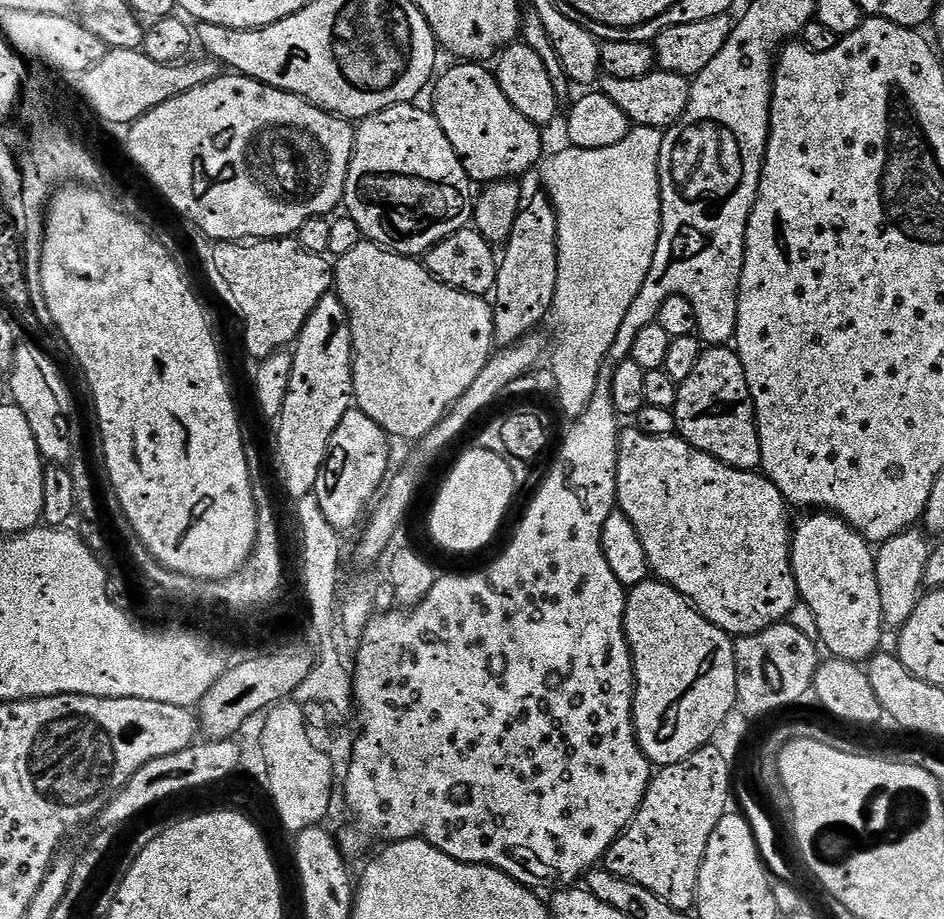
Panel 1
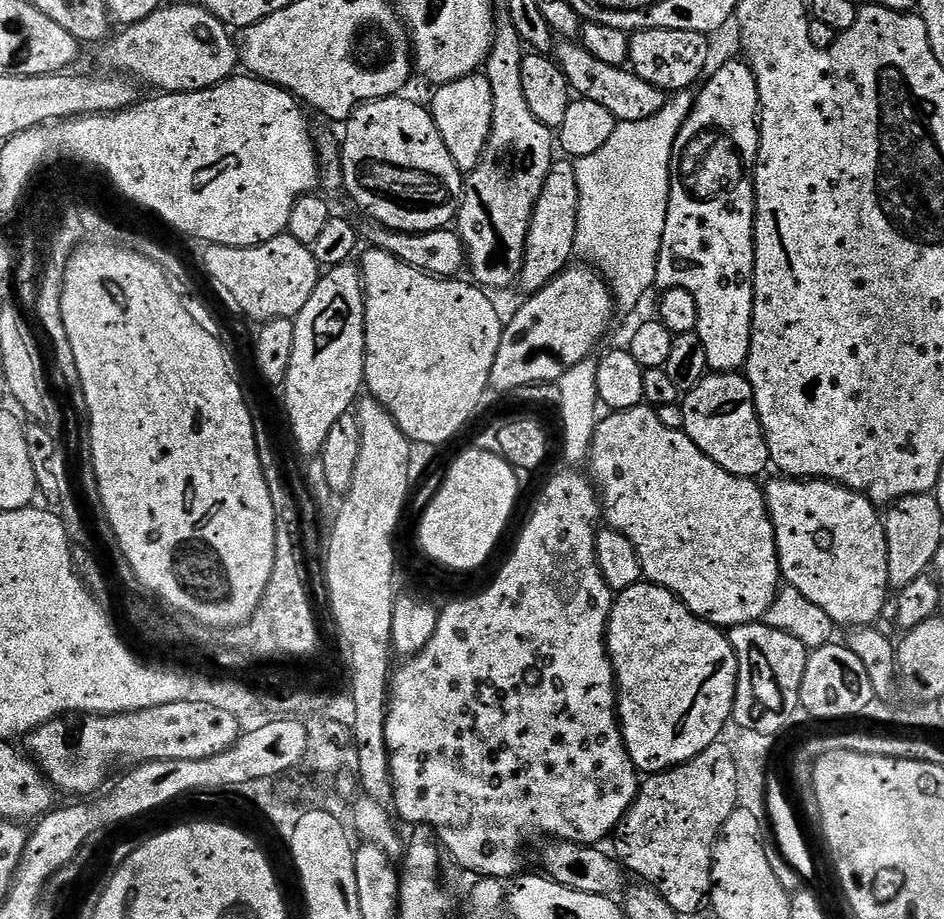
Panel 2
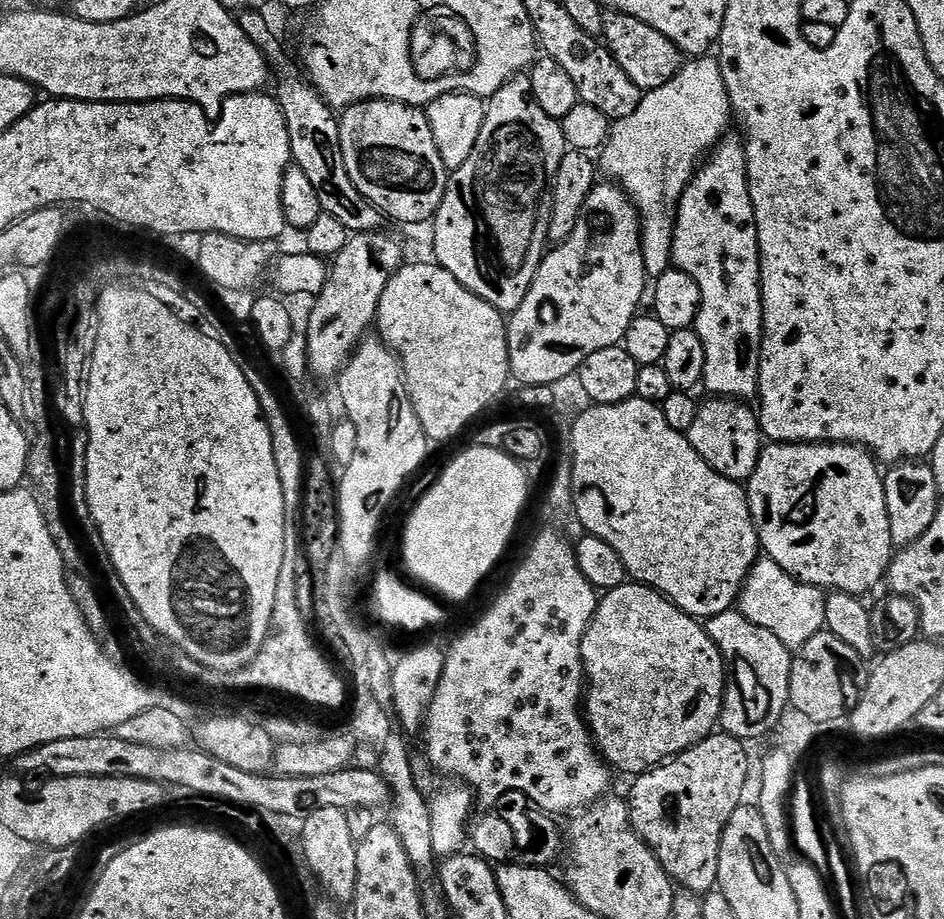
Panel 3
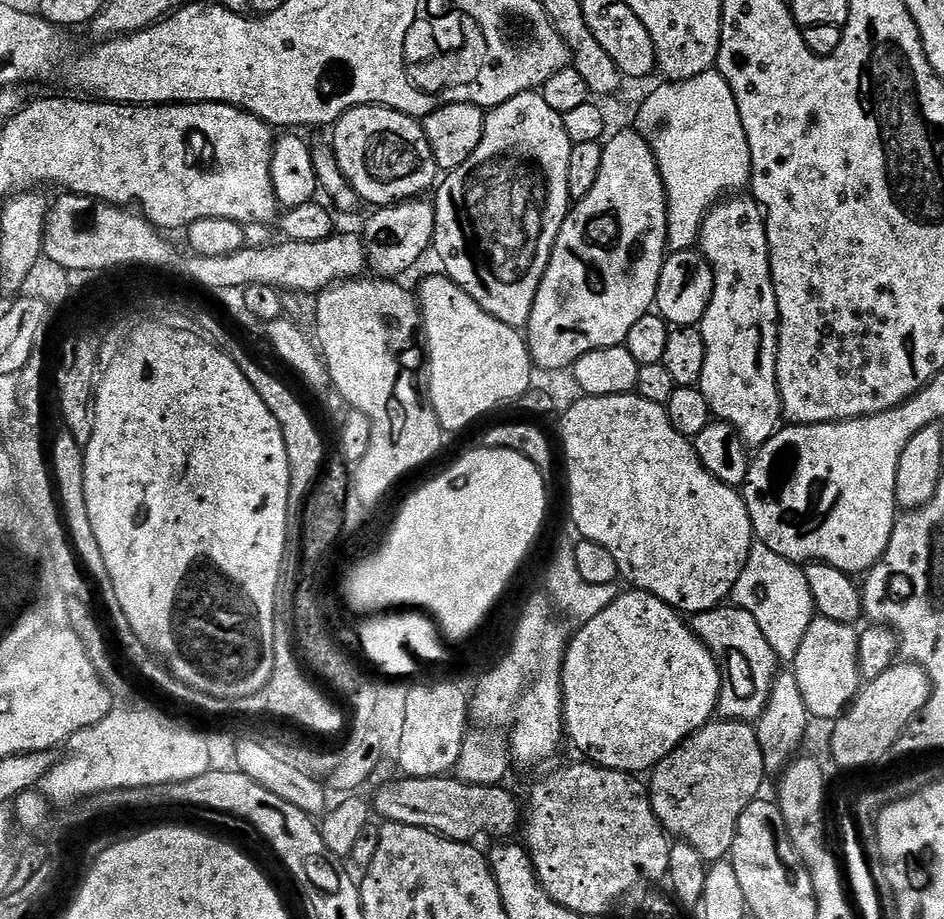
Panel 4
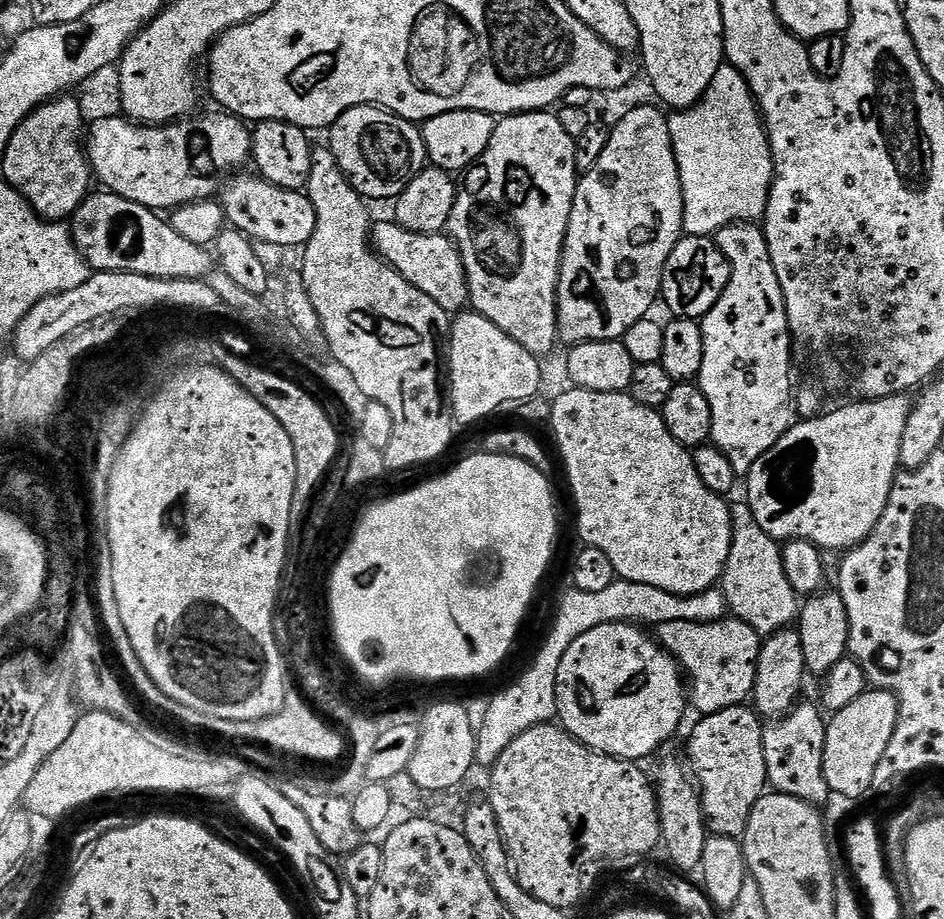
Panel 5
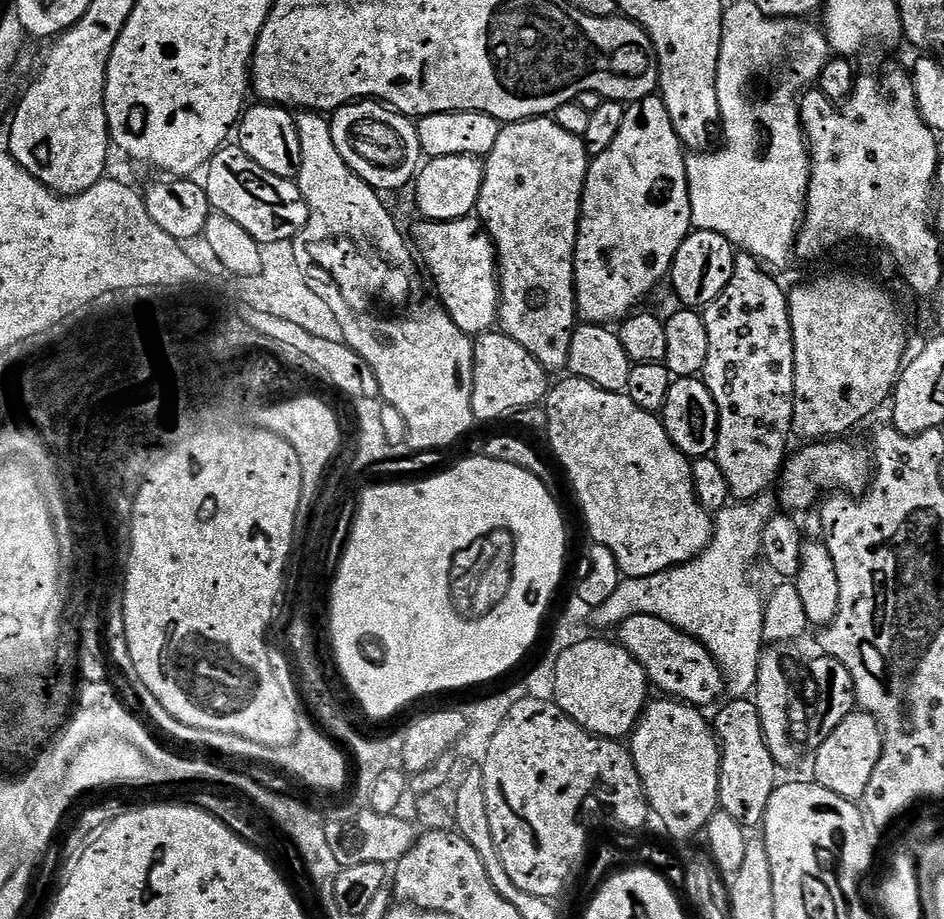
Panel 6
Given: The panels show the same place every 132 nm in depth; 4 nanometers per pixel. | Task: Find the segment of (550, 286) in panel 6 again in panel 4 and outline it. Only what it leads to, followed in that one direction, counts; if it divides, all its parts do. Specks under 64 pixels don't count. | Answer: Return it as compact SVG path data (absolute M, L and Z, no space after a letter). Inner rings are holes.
M540 90L523 92L514 98L510 98L510 102L502 102L485 115L482 142L478 142L474 154L470 154L470 158L466 158L466 162L462 162L462 166L458 166L454 171L447 173L435 189L435 192L437 191L436 197L434 197L436 221L434 222L432 248L434 253L436 252L437 258L440 259L441 266L444 267L441 268L443 275L453 280L462 290L466 290L466 294L470 294L470 298L474 298L474 302L478 302L478 306L482 306L482 310L486 310L486 314L498 318L498 322L506 322L506 326L517 330L524 330L528 325L528 319L534 308L535 292L539 288L539 283L542 282L543 275L546 274L555 240L558 238L563 222L570 211L570 197L566 177L570 171L572 148L572 140L564 129L563 115L554 110L553 107L549 107L549 103L543 98Z

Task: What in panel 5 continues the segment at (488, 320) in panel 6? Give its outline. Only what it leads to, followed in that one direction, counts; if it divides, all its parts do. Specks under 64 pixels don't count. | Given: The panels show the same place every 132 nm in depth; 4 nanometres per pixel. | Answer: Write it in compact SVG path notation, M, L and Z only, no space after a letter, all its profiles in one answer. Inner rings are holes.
M395 222L375 223L372 247L394 270L398 270L412 286L418 286L426 298L434 298L449 314L459 314L469 307L468 275L455 240L444 232L415 232Z

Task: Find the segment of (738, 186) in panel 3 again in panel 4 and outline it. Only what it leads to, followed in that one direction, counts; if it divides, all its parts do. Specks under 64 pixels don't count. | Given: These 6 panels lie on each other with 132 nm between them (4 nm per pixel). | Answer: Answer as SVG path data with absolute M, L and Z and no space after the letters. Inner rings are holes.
M744 194L721 199L706 214L698 248L714 270L712 301L698 325L706 342L706 366L698 387L717 421L731 426L745 445L759 446L782 424L776 385L780 315L759 204Z

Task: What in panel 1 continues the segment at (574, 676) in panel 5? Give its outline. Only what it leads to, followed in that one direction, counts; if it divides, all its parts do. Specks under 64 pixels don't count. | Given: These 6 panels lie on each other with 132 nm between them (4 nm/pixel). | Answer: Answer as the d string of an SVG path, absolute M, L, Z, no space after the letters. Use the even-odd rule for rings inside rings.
M649 578L642 581L638 586L631 588L627 593L627 598L624 611L624 633L628 639L628 648L632 652L632 669L636 675L636 696L632 699L632 721L636 723L636 741L640 743L641 750L653 765L677 764L690 758L690 754L694 754L698 749L711 745L712 735L718 730L718 726L722 725L722 720L737 707L736 645L733 637L710 623L677 588L673 588L671 584L665 584L662 580Z

